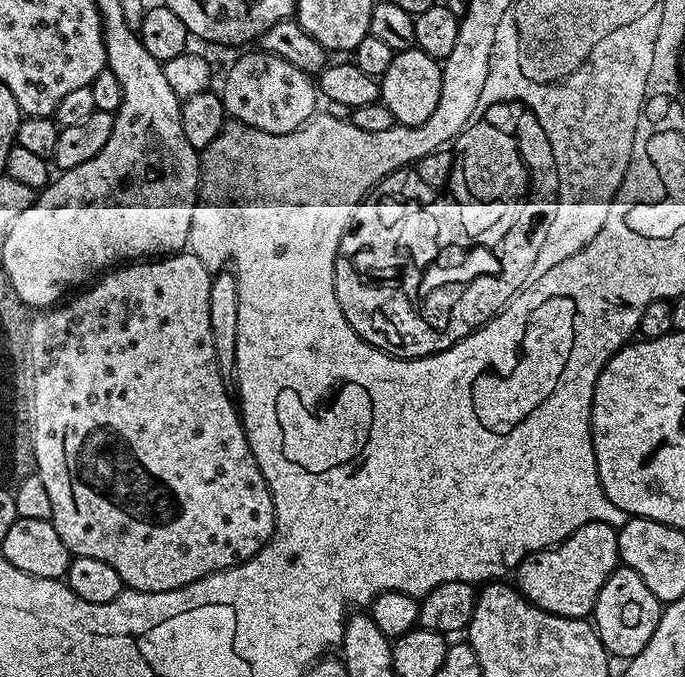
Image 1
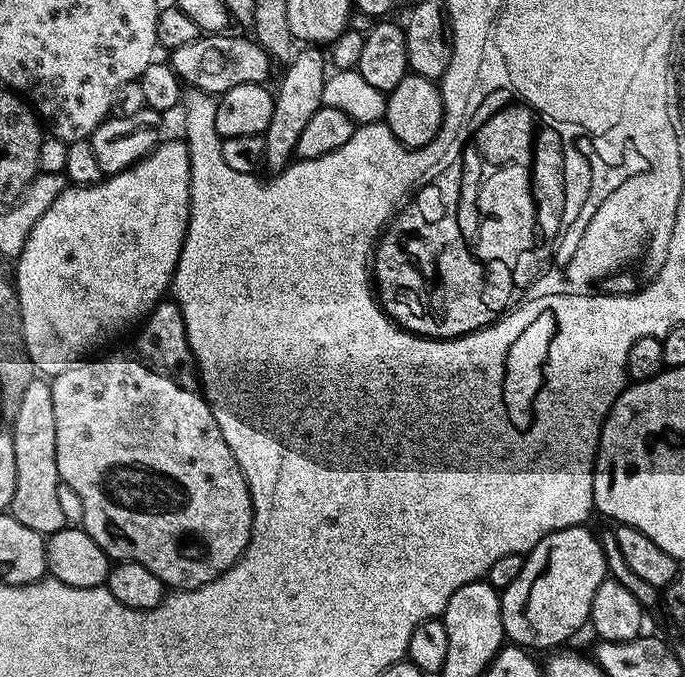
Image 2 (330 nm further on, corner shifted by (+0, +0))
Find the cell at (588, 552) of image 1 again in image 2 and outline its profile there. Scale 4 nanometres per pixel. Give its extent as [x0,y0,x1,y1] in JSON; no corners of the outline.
[500,526,608,650]

